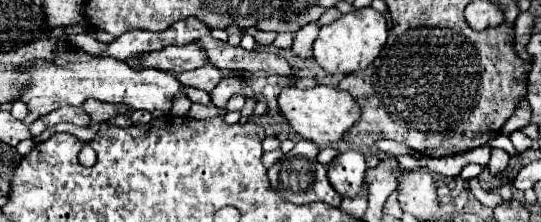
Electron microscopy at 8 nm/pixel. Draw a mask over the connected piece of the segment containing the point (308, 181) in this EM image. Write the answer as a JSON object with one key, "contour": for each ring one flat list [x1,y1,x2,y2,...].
{"contour":[[309,140,295,142,295,148,269,168,271,188,283,200,293,202,293,204,309,204,309,202,319,200,319,202,327,202,331,206,339,206,341,194,337,194,337,190,333,190,329,178,327,178,327,168,317,162,317,154,319,154,319,148,313,142,309,142]]}

